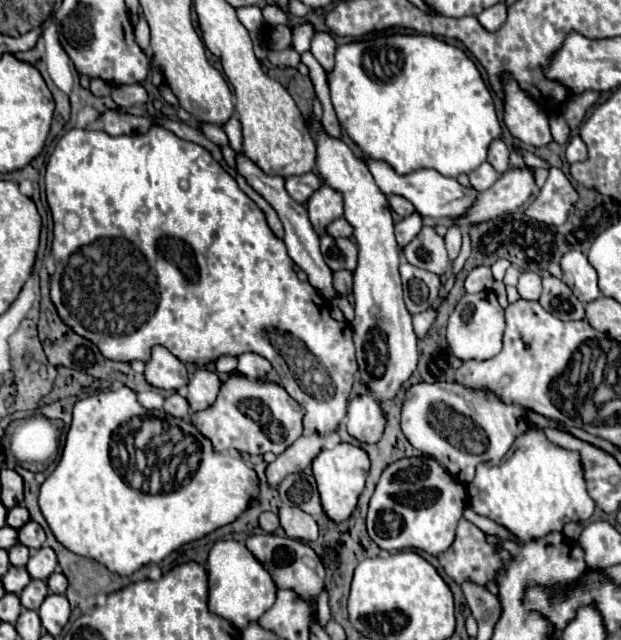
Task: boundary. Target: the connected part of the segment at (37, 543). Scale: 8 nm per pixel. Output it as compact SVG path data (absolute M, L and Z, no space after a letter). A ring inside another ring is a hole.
M28 521L22 529L18 529L18 539L22 545L26 545L30 549L38 549L38 547L42 547L46 535L36 521Z

